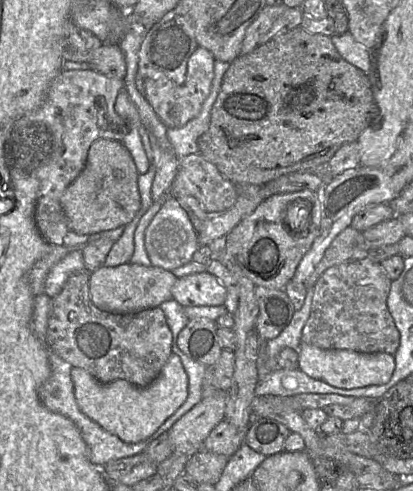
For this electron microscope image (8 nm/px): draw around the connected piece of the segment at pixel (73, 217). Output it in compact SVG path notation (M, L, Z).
M95 140L89 148L83 171L61 198L70 229L78 234L90 235L127 225L141 207L138 175L134 159L122 141Z

